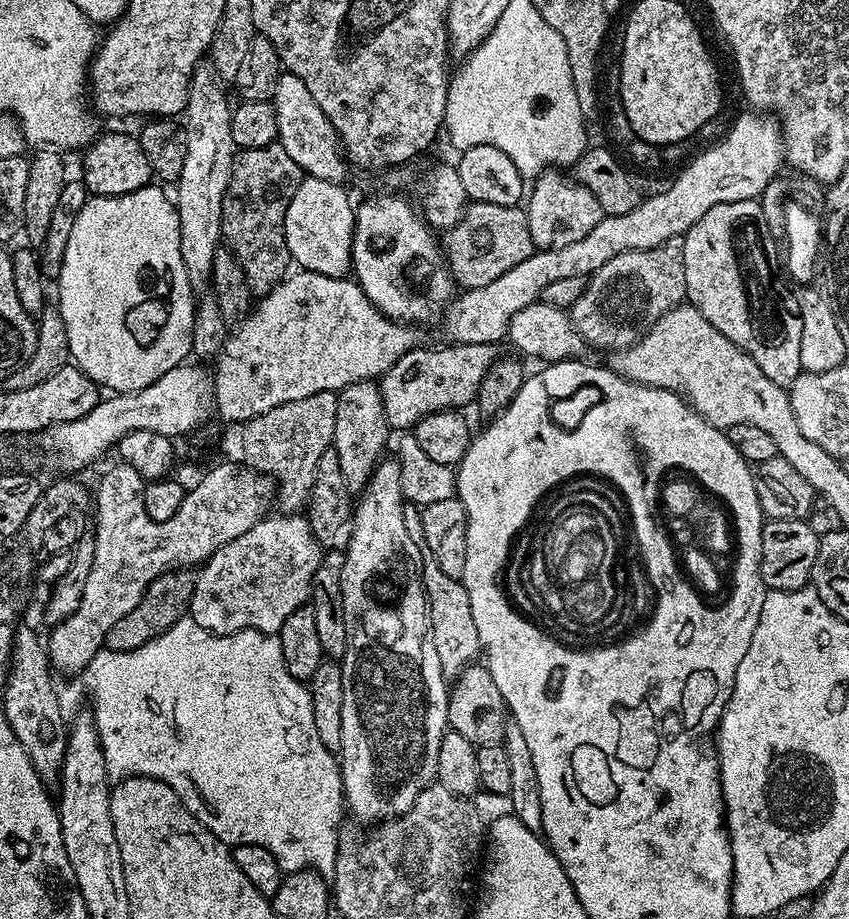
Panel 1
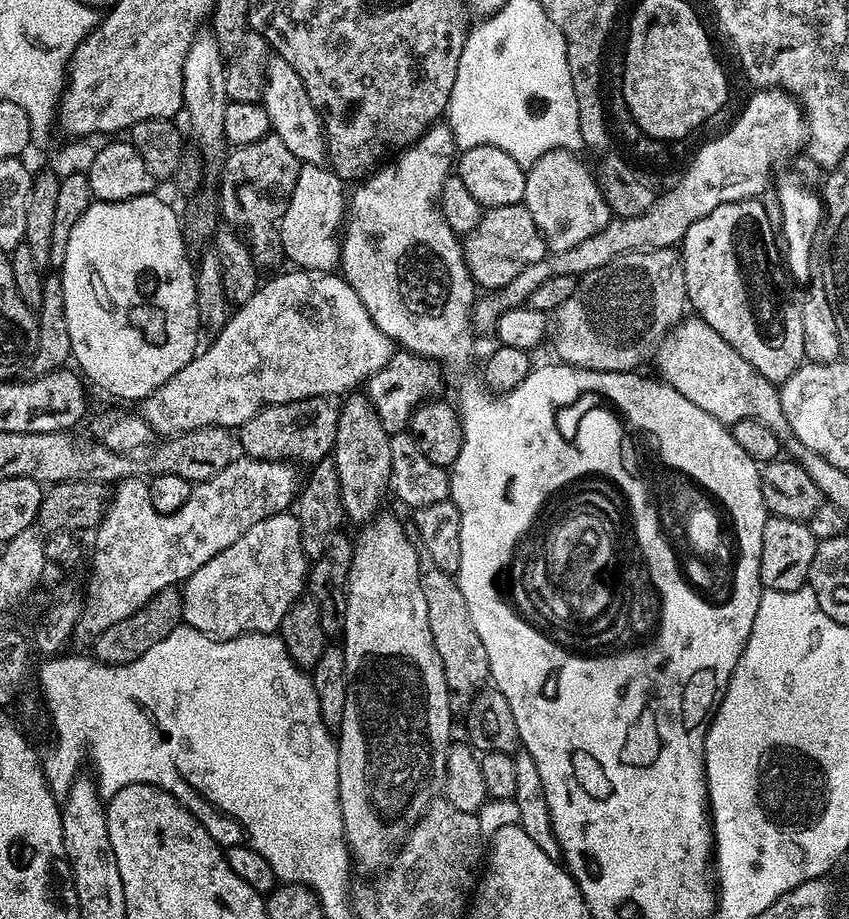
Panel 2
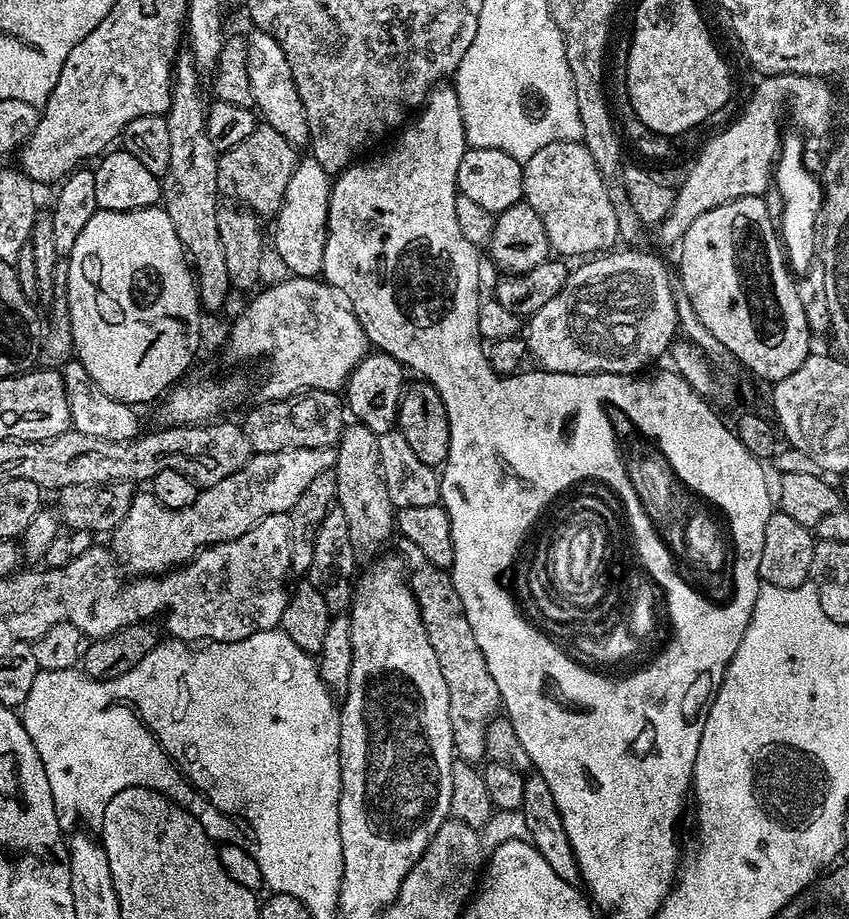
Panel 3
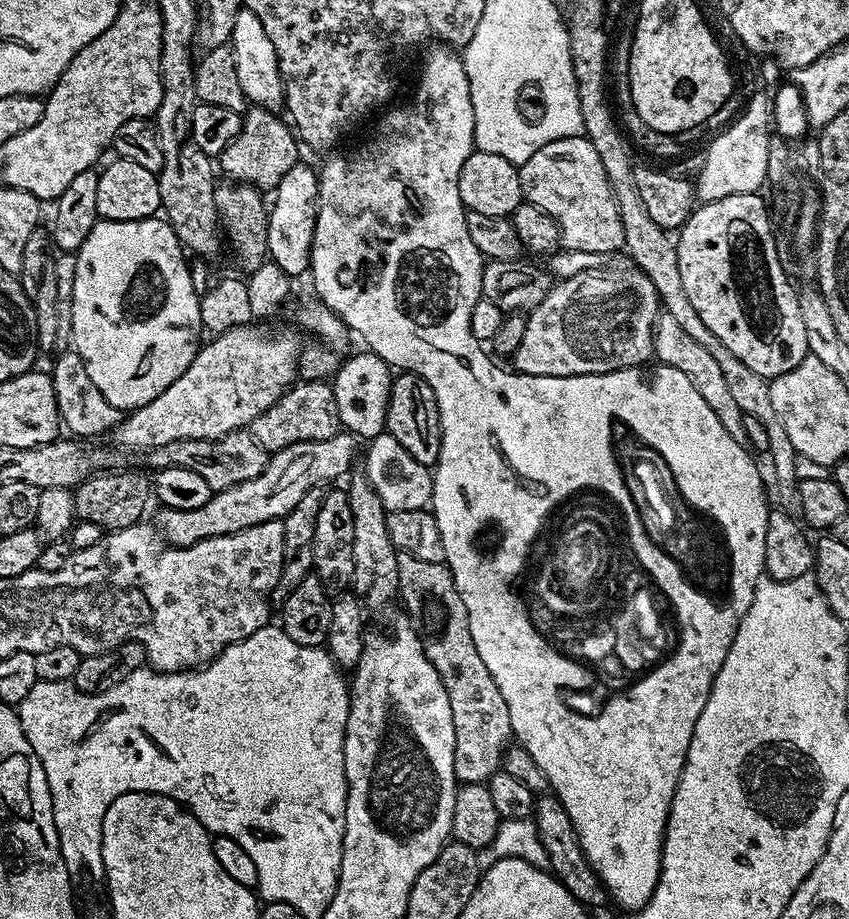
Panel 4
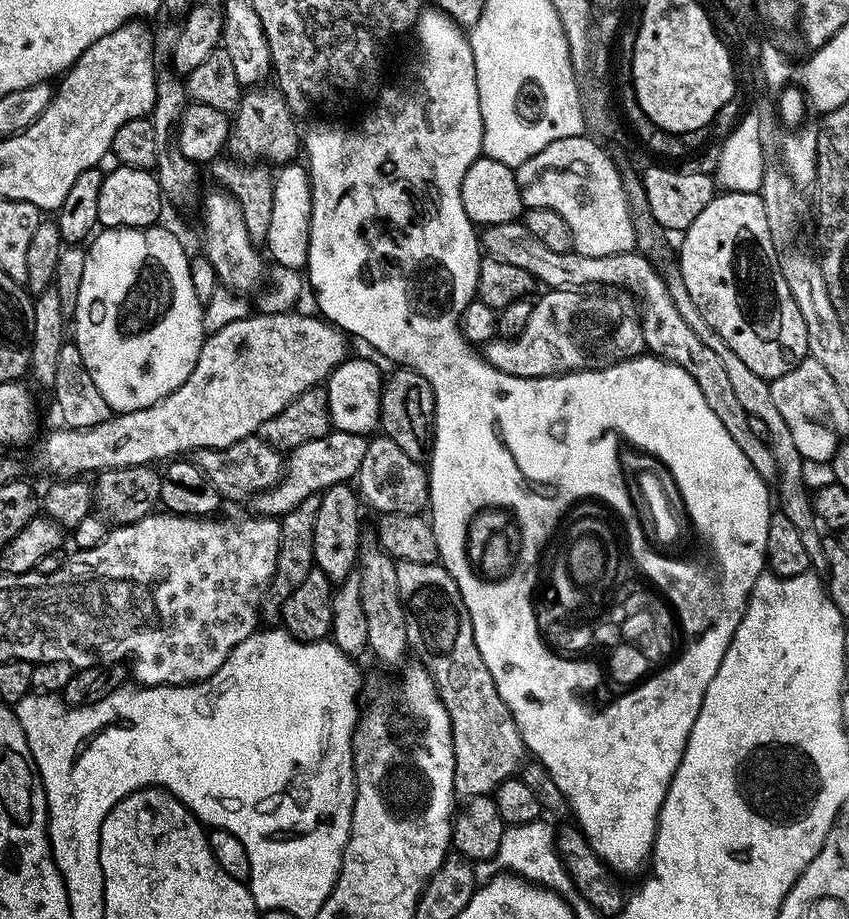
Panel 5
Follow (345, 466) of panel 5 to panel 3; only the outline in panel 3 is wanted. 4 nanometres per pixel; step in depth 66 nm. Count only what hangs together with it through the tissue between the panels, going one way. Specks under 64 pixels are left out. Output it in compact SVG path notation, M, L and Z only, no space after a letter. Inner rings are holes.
M291 448L277 452L255 453L242 466L242 470L234 470L230 478L222 478L222 482L214 482L214 486L201 488L197 491L194 502L190 506L182 506L182 510L174 510L162 506L158 498L154 498L151 490L137 491L130 502L130 510L126 510L126 518L111 533L110 548L118 557L119 563L132 574L163 574L173 571L190 560L195 560L199 552L205 548L213 548L216 544L230 542L242 538L258 522L270 518L270 514L287 514L291 512L294 502L302 498L302 490L310 486L313 478L318 474L331 472L336 467L336 450L330 448Z

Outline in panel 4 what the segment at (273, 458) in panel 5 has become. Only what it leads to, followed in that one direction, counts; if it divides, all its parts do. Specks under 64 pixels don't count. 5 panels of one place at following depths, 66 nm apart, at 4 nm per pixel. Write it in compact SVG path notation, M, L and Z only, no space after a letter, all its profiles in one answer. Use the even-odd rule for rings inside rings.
M251 431L231 432L222 438L182 438L178 442L166 442L166 446L147 449L148 464L152 470L182 466L182 470L194 470L212 488L213 492L221 492L230 486L238 486L242 482L250 482L250 478L258 478L264 467L268 465L270 453L257 442Z

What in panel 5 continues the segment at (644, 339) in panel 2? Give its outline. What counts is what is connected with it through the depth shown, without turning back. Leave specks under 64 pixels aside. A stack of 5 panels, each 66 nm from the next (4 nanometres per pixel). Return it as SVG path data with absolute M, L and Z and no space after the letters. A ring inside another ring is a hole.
M557 288L543 293L545 296L533 303L532 313L526 321L526 326L515 339L493 338L483 345L482 355L485 362L497 372L507 376L521 376L522 378L538 378L539 376L562 376L565 372L582 372L593 368L609 368L612 364L617 364L623 360L630 360L633 356L639 356L645 351L642 330L640 329L640 317L634 311L633 305L629 303L623 295L604 294L608 296L599 296L596 290L569 290L567 288Z

